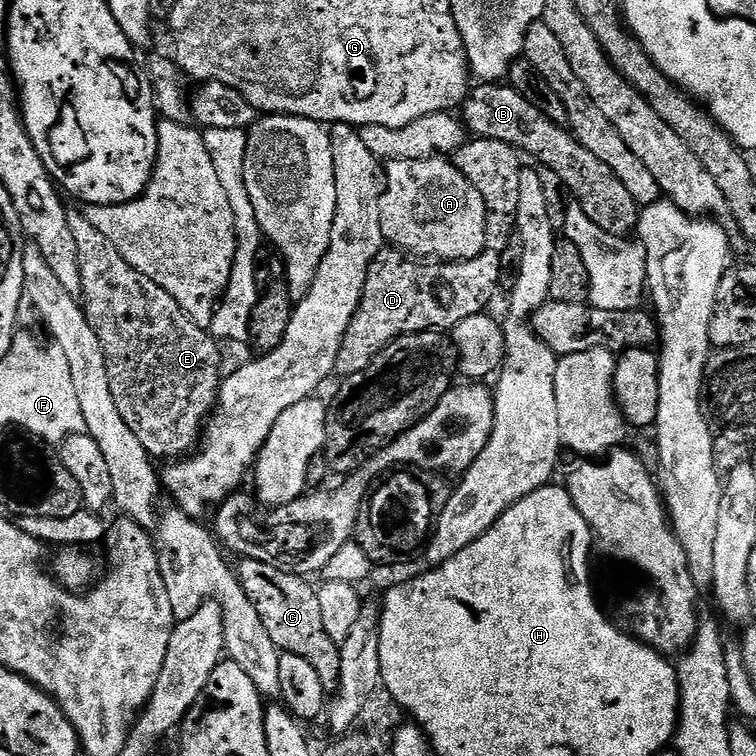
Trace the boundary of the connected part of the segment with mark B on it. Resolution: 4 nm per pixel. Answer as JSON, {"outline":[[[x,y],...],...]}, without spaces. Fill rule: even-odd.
{"outline":[[[504,82],[477,83],[464,99],[462,119],[473,137],[506,142],[521,153],[529,152],[537,160],[537,165],[558,174],[571,199],[594,223],[602,226],[602,230],[623,237],[637,231],[641,205],[626,191],[626,186],[614,178],[614,170],[610,170],[606,162],[598,162],[598,158],[579,144],[565,125],[554,123],[525,93]]]}

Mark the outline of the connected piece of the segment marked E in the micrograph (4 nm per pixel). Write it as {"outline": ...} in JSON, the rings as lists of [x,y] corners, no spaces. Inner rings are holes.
{"outline":[[[68,209],[67,222],[74,232],[74,242],[78,247],[82,307],[102,345],[110,392],[118,414],[122,415],[122,420],[153,459],[166,457],[166,460],[176,460],[189,455],[197,447],[203,426],[220,393],[222,356],[219,343],[207,329],[198,327],[162,286],[158,286],[141,271],[134,270],[114,246],[114,242],[91,225],[82,210]]]}

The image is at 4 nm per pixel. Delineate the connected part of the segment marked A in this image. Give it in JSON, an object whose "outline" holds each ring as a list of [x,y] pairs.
{"outline":[[[431,156],[425,160],[390,160],[382,172],[382,191],[380,194],[380,221],[382,222],[382,234],[385,241],[393,249],[403,250],[416,258],[435,258],[440,262],[451,262],[453,260],[469,260],[479,252],[483,252],[488,243],[488,204],[478,194],[478,190],[470,180],[467,180],[460,171],[456,169],[451,159],[442,156]]]}

